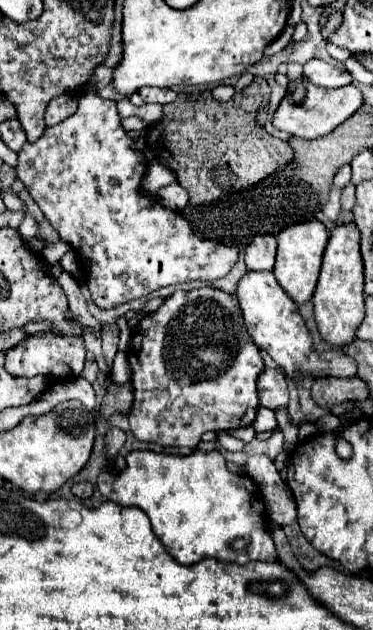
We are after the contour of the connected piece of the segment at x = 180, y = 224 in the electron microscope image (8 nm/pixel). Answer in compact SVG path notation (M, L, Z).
M86 91L82 93L78 111L74 115L54 127L46 127L38 141L26 141L18 153L18 179L28 187L32 199L38 203L60 239L70 243L78 255L92 301L100 309L114 309L146 297L160 287L184 281L222 279L238 259L238 247L196 237L190 223L180 213L160 205L160 199L154 195L142 193L146 161L144 155L132 147L132 143L134 139L130 139L120 125L116 101L108 101L98 97L94 91Z

